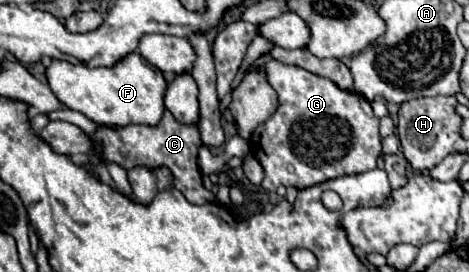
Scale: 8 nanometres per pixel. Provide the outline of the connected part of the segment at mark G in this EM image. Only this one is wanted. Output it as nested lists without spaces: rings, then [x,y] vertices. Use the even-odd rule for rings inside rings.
[[[276,60],[266,64],[266,74],[268,82],[278,92],[280,106],[250,138],[252,152],[266,172],[260,184],[266,192],[274,192],[280,184],[302,190],[338,176],[368,172],[376,168],[378,156],[384,158],[392,190],[398,190],[408,182],[406,158],[402,154],[382,154],[378,118],[364,96],[340,90],[322,76]]]

